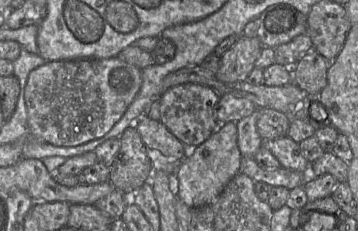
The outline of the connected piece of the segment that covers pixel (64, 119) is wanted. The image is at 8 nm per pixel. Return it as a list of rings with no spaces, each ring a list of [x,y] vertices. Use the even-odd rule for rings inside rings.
[[[117,56],[47,61],[27,78],[24,99],[28,135],[58,147],[75,147],[101,138],[124,115],[141,84],[141,69]]]

